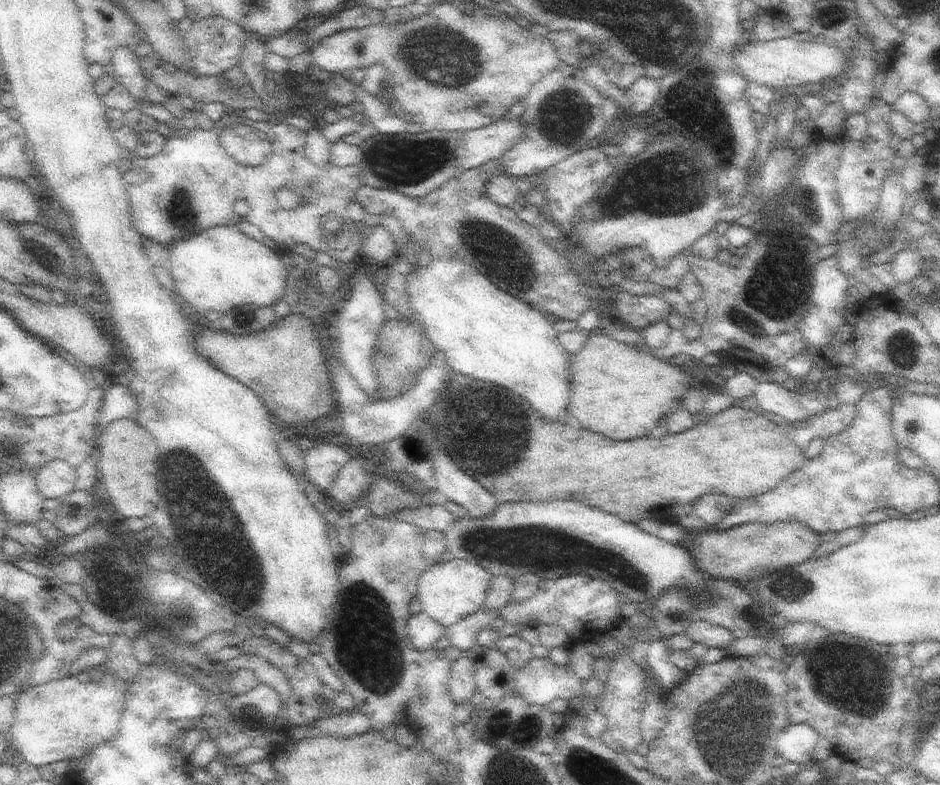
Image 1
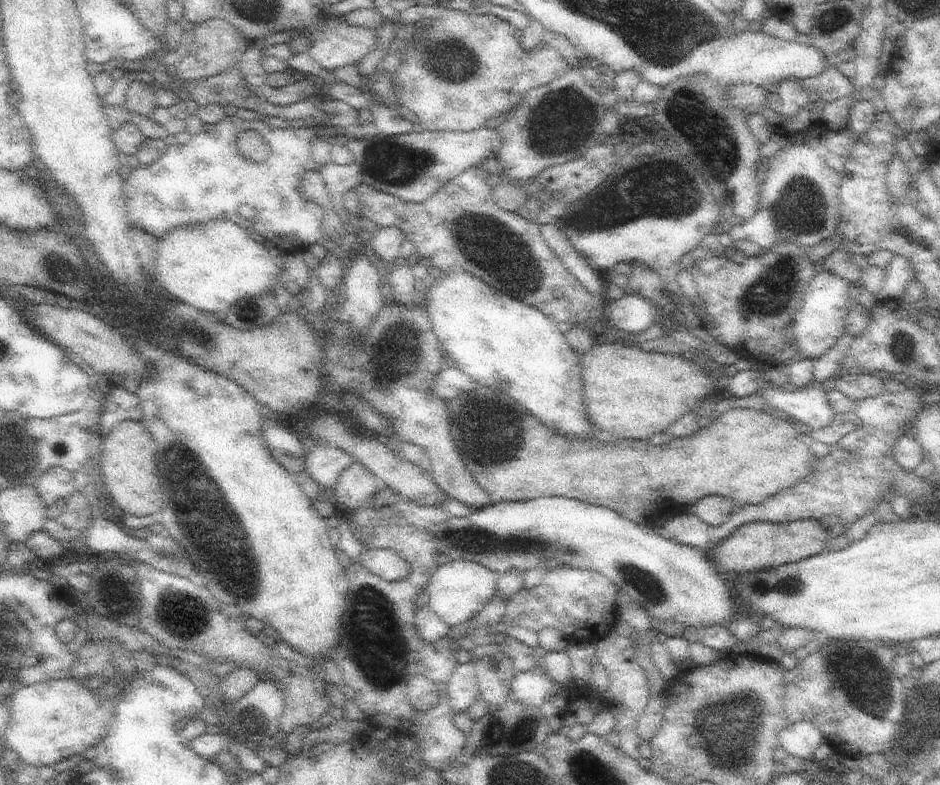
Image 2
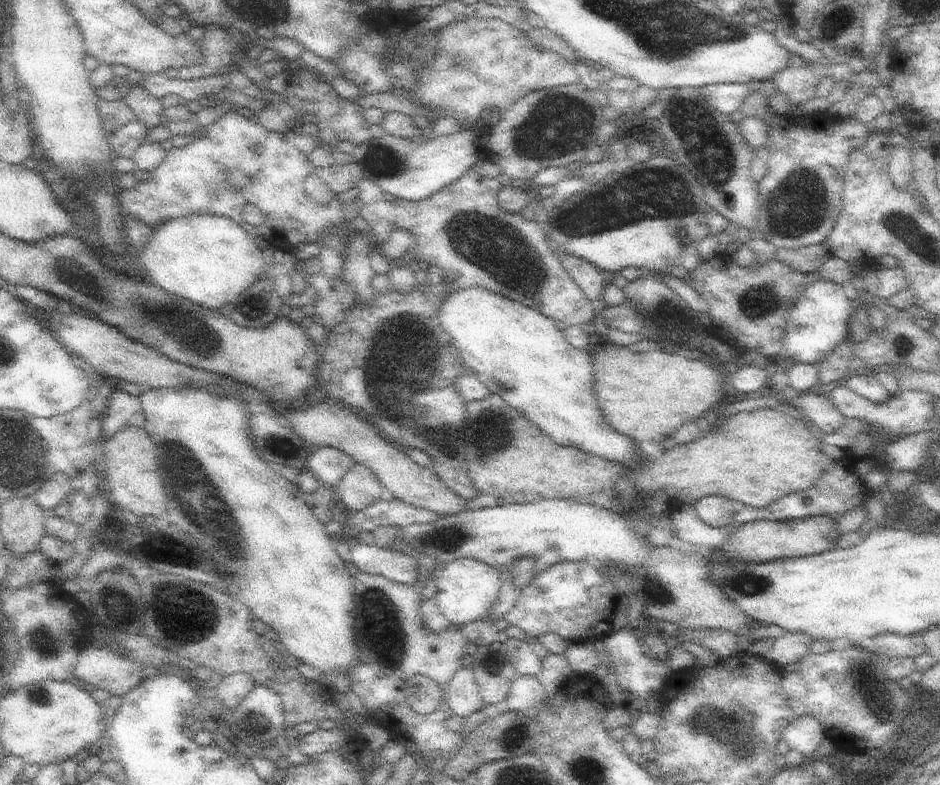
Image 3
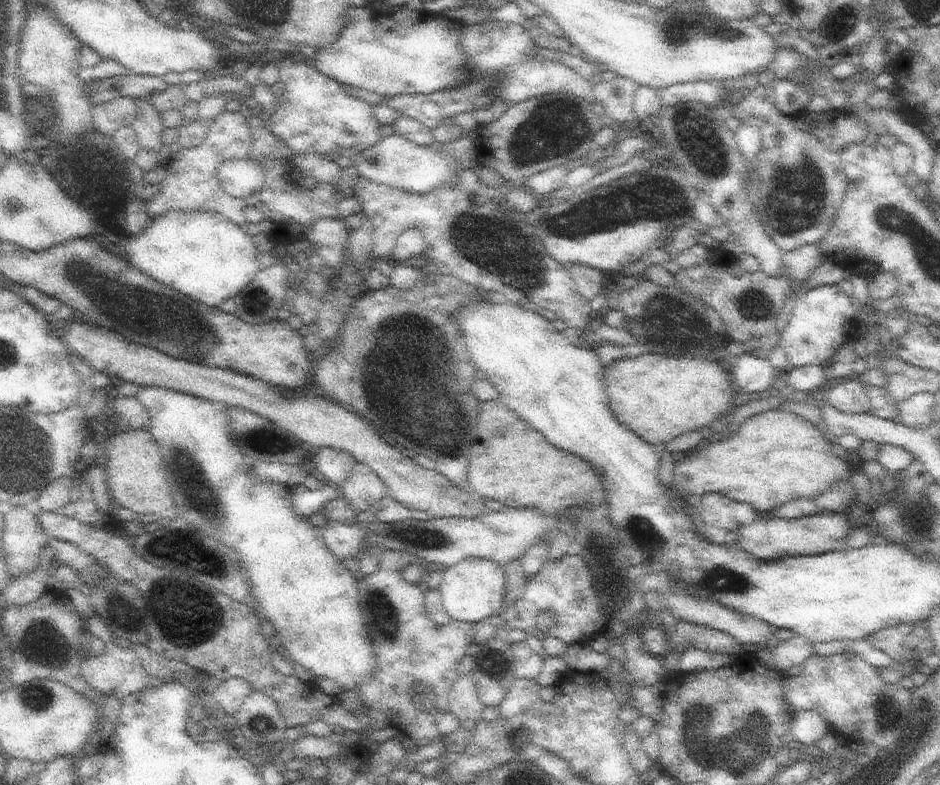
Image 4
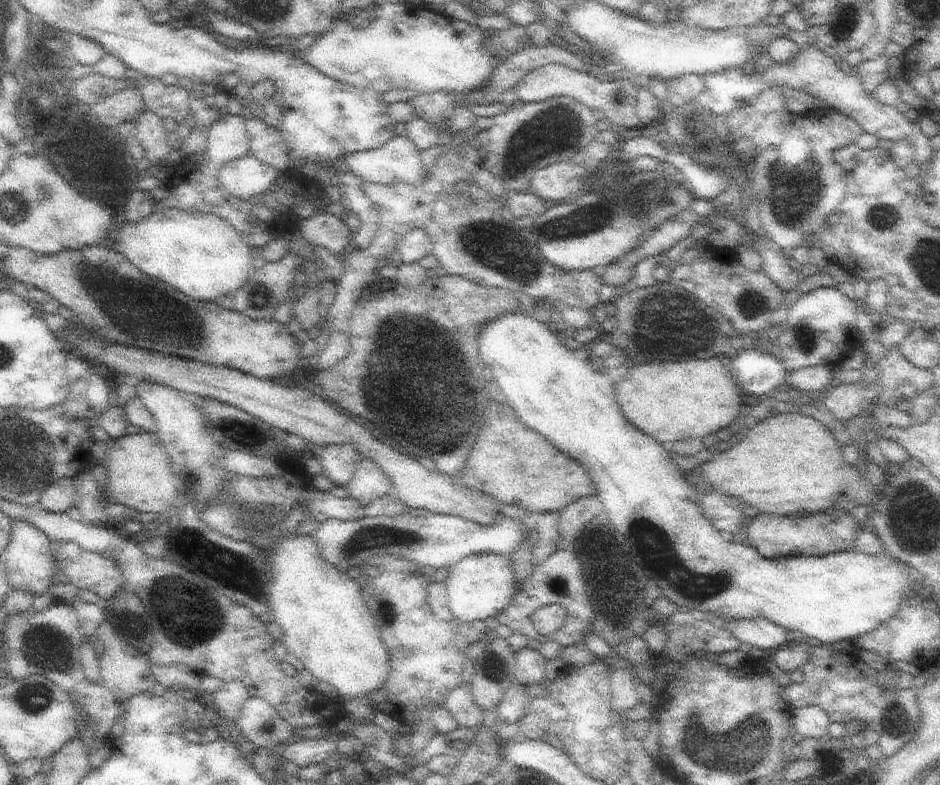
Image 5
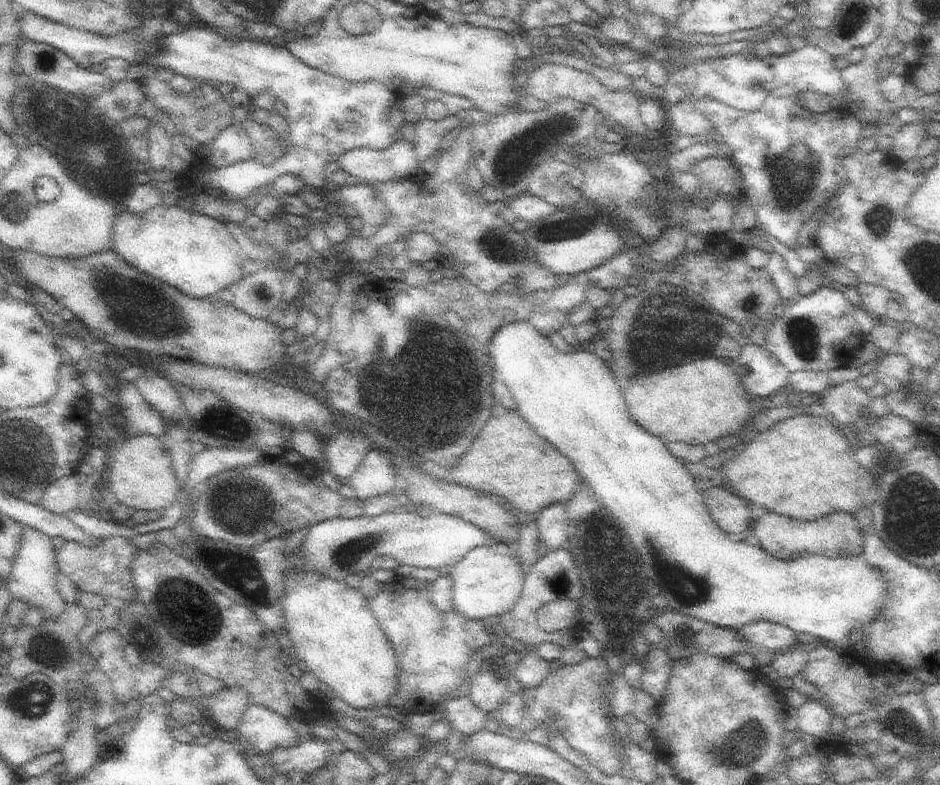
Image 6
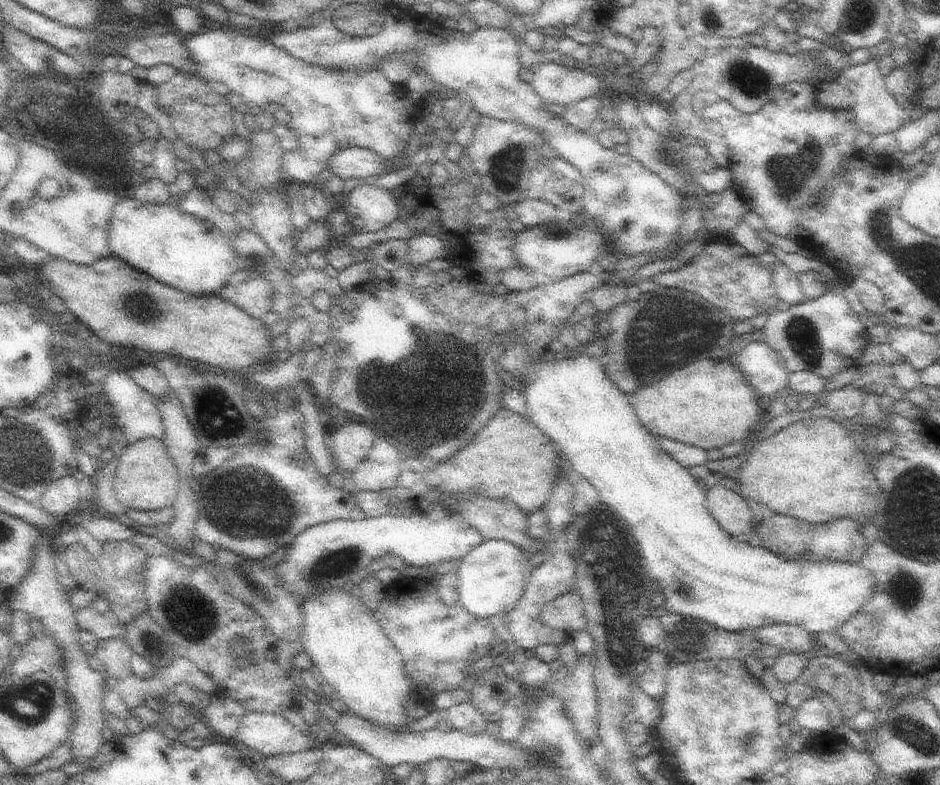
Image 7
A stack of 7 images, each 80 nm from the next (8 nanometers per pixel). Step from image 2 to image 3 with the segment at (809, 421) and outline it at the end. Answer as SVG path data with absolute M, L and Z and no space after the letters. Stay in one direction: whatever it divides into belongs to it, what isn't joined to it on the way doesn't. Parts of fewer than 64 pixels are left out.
M801 394L796 400L785 400L801 408L813 421L812 427L821 434L838 432L845 423L845 417L825 394Z

